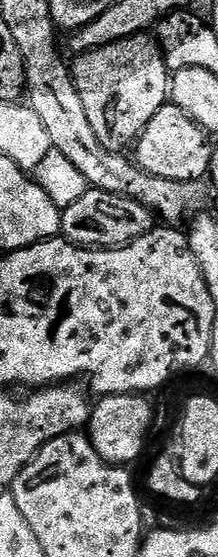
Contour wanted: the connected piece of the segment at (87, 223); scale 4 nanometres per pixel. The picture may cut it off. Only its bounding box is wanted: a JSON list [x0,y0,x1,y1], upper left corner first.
[59,188,157,248]

